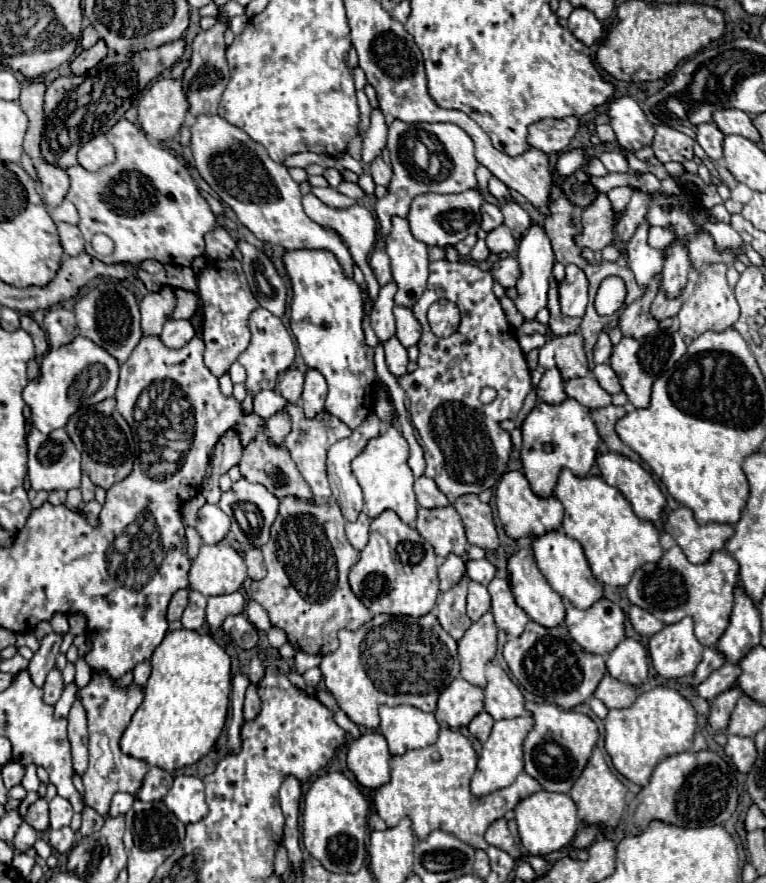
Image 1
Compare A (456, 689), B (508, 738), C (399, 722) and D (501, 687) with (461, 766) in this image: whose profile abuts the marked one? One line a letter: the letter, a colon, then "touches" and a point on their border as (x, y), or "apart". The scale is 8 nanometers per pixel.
A: touches (450, 728)
B: touches (493, 791)
C: touches (419, 747)
D: apart

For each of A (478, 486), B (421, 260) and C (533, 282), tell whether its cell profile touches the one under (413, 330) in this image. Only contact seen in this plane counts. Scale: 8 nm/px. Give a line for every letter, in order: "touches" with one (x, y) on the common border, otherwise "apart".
A: touches (418, 323)
B: touches (403, 306)
C: apart

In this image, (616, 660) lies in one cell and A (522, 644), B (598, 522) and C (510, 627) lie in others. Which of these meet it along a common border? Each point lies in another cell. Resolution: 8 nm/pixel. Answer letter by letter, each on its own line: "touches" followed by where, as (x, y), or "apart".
A: touches (605, 664)
B: apart
C: apart

